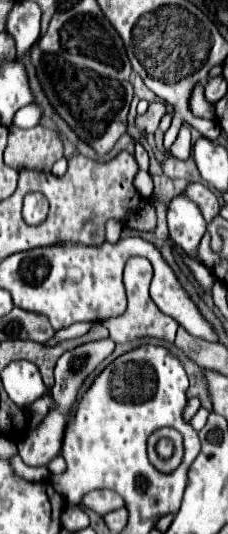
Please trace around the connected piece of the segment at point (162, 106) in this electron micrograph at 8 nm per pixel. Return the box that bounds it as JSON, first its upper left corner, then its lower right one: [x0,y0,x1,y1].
[137,102,167,132]

